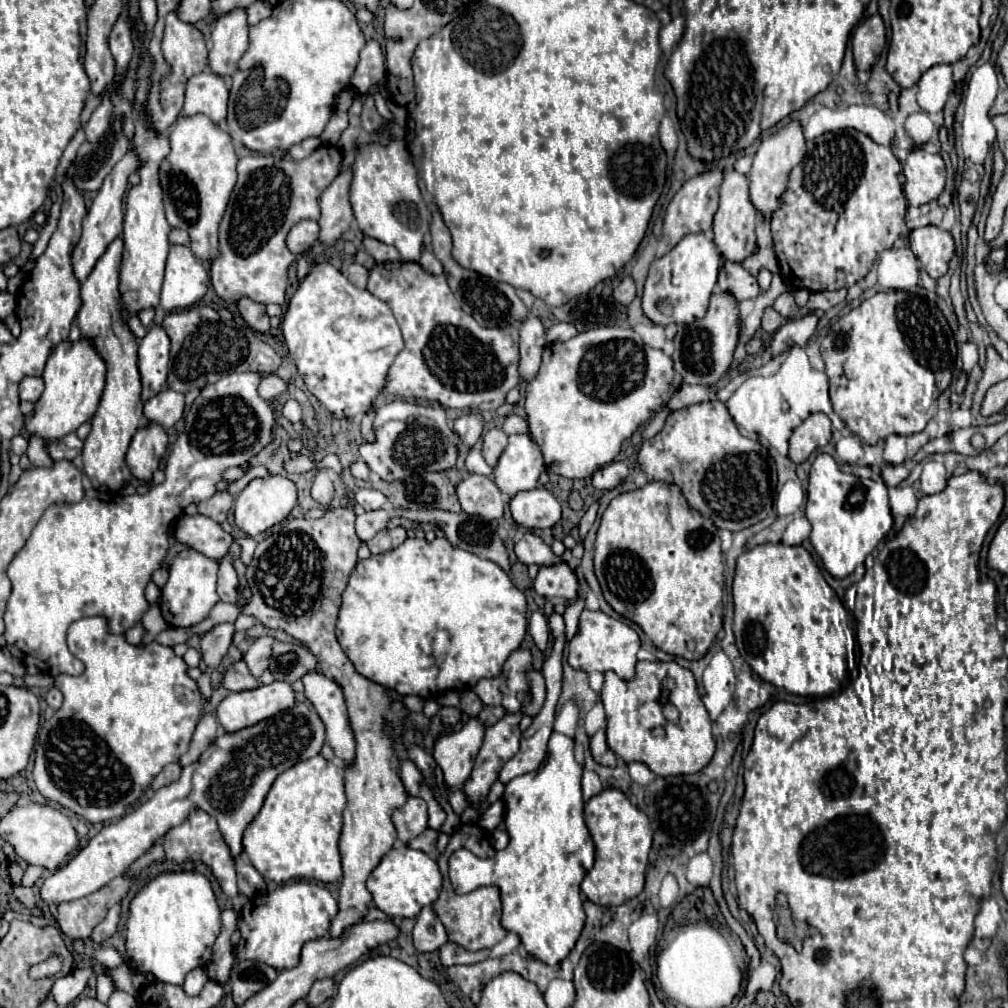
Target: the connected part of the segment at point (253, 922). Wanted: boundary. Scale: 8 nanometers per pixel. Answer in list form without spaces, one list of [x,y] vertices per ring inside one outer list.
[[[293,880],[265,896],[257,906],[247,906],[239,918],[239,930],[249,960],[261,960],[275,970],[297,966],[305,942],[321,938],[329,932],[329,924],[337,914],[337,900],[331,892],[315,882]]]

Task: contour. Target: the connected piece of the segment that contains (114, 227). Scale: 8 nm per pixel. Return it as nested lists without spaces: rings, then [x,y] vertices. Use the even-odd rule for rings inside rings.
[[[131,146],[131,148],[127,150],[127,154],[125,154],[125,156],[115,164],[115,168],[109,172],[109,176],[103,180],[101,190],[97,192],[93,204],[89,206],[89,210],[87,210],[87,214],[85,214],[85,218],[83,218],[81,238],[79,238],[79,242],[77,242],[75,250],[73,250],[73,258],[71,258],[73,274],[75,274],[75,278],[77,278],[79,282],[83,282],[83,280],[89,276],[89,272],[93,270],[95,262],[97,262],[99,256],[105,252],[105,248],[107,248],[117,236],[121,236],[121,232],[123,232],[123,196],[125,196],[127,184],[129,184],[127,178],[129,178],[129,174],[137,172],[139,168],[141,168],[141,160],[139,160],[135,148]]]

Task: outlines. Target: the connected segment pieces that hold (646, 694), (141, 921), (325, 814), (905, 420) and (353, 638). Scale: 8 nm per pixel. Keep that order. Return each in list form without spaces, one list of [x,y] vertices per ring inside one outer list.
[[[639,662],[637,676],[621,680],[615,672],[605,672],[601,700],[607,712],[607,744],[625,762],[643,762],[657,776],[677,776],[699,772],[715,752],[711,718],[697,692],[693,674],[675,662]]]
[[[169,872],[169,874],[161,874],[161,876],[157,876],[155,880],[151,880],[149,884],[145,884],[145,886],[137,892],[137,896],[131,900],[131,906],[129,906],[129,920],[127,920],[125,925],[126,962],[131,966],[131,970],[135,970],[135,972],[149,972],[149,974],[153,974],[157,982],[181,986],[183,980],[185,980],[185,976],[187,976],[187,972],[191,972],[193,968],[197,968],[197,966],[203,964],[201,958],[211,958],[211,948],[213,948],[215,938],[219,936],[219,932],[221,932],[221,910],[219,910],[219,906],[217,906],[217,900],[215,900],[211,882],[209,882],[203,874],[199,874],[199,872]]]
[[[321,754],[277,776],[263,808],[243,834],[245,854],[263,878],[277,884],[293,878],[309,878],[325,884],[341,880],[337,842],[347,802],[343,782],[343,772]]]
[[[895,290],[879,292],[839,318],[821,342],[821,356],[825,360],[825,374],[829,376],[829,398],[835,414],[861,444],[877,444],[889,434],[909,436],[927,426],[937,410],[939,394],[951,384],[957,348],[947,320],[935,304],[925,296]]]
[[[407,538],[405,544],[401,544],[401,548],[395,548],[393,552],[385,552],[381,556],[371,556],[369,560],[359,560],[349,578],[349,584],[343,592],[343,604],[341,604],[339,622],[337,622],[337,640],[361,676],[365,676],[381,686],[389,686],[389,688],[397,690],[399,694],[417,694],[425,700],[437,698],[439,692],[457,690],[457,688],[473,688],[481,678],[497,678],[501,674],[501,668],[503,668],[507,656],[519,648],[525,632],[527,632],[525,594],[511,582],[507,572],[501,570],[491,560],[481,560],[479,556],[473,556],[471,552],[453,548],[449,544],[449,540],[445,540],[445,538],[435,538],[433,542],[427,542],[421,538]]]

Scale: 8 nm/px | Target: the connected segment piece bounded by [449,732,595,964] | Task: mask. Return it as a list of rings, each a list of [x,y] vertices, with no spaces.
[[[553,732],[549,738],[549,754],[541,770],[518,776],[505,785],[502,798],[507,807],[504,822],[509,832],[509,846],[489,860],[479,860],[465,848],[455,850],[449,858],[449,878],[453,890],[457,894],[465,894],[473,888],[497,886],[503,902],[503,928],[517,932],[527,952],[545,964],[559,964],[569,956],[585,922],[579,884],[593,866],[595,846],[583,820],[581,774],[583,768],[573,756],[573,738]]]

